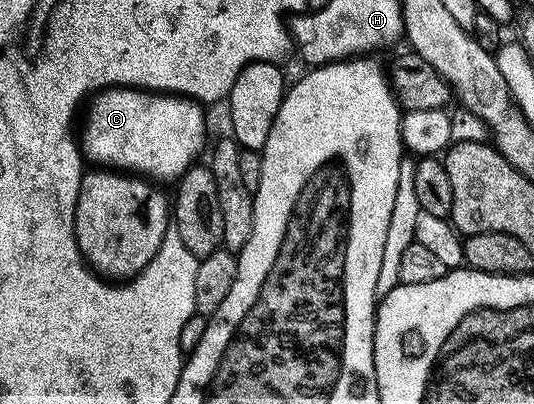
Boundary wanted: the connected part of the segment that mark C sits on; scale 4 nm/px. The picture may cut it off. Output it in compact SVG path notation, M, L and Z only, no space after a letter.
M106 89L91 98L87 109L88 122L84 125L84 137L82 133L82 152L91 164L92 161L96 164L93 166L101 170L139 175L156 183L176 183L201 160L199 157L206 143L208 121L204 118L205 110L189 98L145 93L138 89Z

